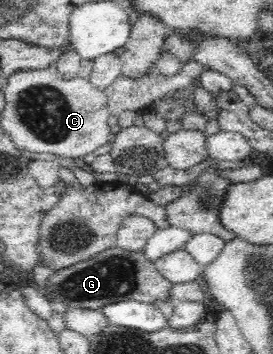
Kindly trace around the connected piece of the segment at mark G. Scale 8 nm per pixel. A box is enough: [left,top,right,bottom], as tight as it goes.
[45,247,172,310]

